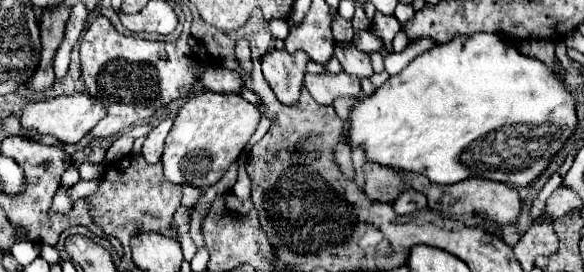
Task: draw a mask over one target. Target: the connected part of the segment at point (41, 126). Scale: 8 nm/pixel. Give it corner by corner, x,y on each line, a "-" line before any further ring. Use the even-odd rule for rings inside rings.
74,93
74,95
60,95
54,99
46,99
46,101
38,101
38,103
28,103
24,107
22,113
22,127
30,127
36,129
38,133
48,133
54,135
58,141
66,143
66,145
74,145
78,143
84,135
88,135
88,131
104,117
104,105
100,105
100,101
96,101
96,97
92,97
90,93

